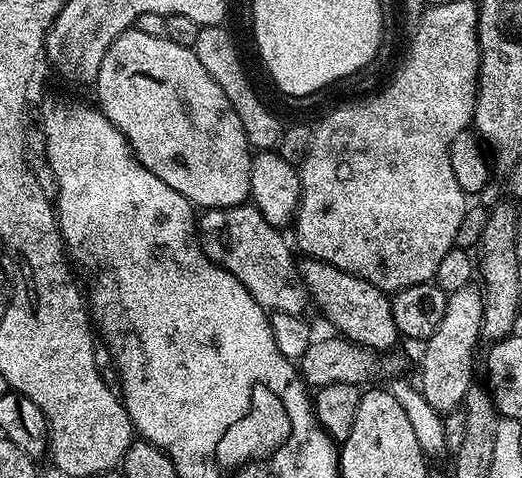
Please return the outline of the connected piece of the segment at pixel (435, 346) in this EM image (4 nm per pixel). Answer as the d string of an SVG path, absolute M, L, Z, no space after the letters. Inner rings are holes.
M477 287L460 289L448 294L445 302L443 323L424 342L425 354L421 357L420 393L427 403L440 415L460 410L465 404L467 387L474 384L473 348L482 340L481 320L483 319L482 290Z

